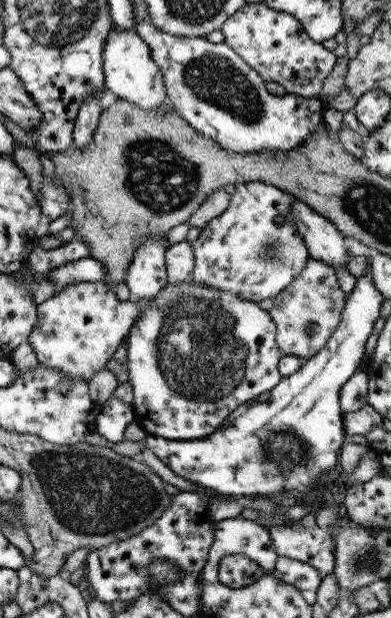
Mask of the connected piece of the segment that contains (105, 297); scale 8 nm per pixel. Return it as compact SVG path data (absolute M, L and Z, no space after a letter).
M82 282L65 285L61 290L56 291L54 297L37 307L37 323L28 340L39 363L62 370L70 378L78 378L78 380L84 378L90 381L96 372L106 368L106 362L114 357L116 349L124 343L124 338L128 336L129 330L135 325L144 308L148 308L148 303L137 299L122 302L104 282Z

